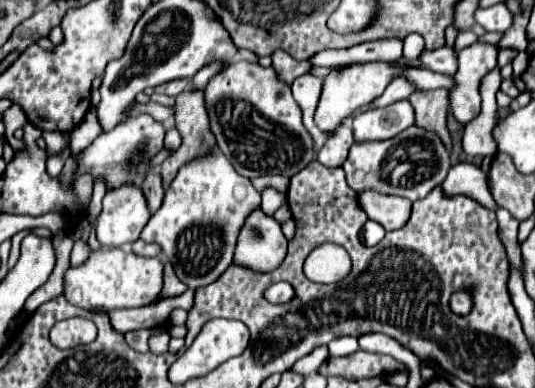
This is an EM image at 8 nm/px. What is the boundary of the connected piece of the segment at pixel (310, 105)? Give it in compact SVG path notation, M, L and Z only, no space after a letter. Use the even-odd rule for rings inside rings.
M304 74L292 82L292 94L294 94L294 100L298 102L298 106L302 108L304 126L314 138L314 150L320 150L324 146L324 142L328 140L328 136L324 132L320 132L314 124L314 110L316 110L318 98L320 98L320 90L322 90L322 78L312 76L312 74Z

